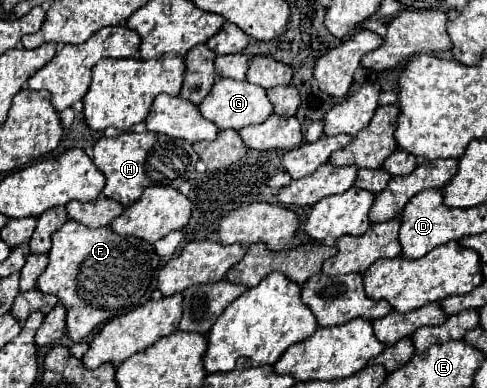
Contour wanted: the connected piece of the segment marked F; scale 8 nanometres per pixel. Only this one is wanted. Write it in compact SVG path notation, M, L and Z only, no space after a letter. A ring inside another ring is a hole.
M69 219L53 233L51 241L49 265L39 275L37 289L57 295L65 305L67 333L73 341L81 341L101 323L135 309L161 269L161 257L151 243L129 235L117 235L109 227L89 229Z

